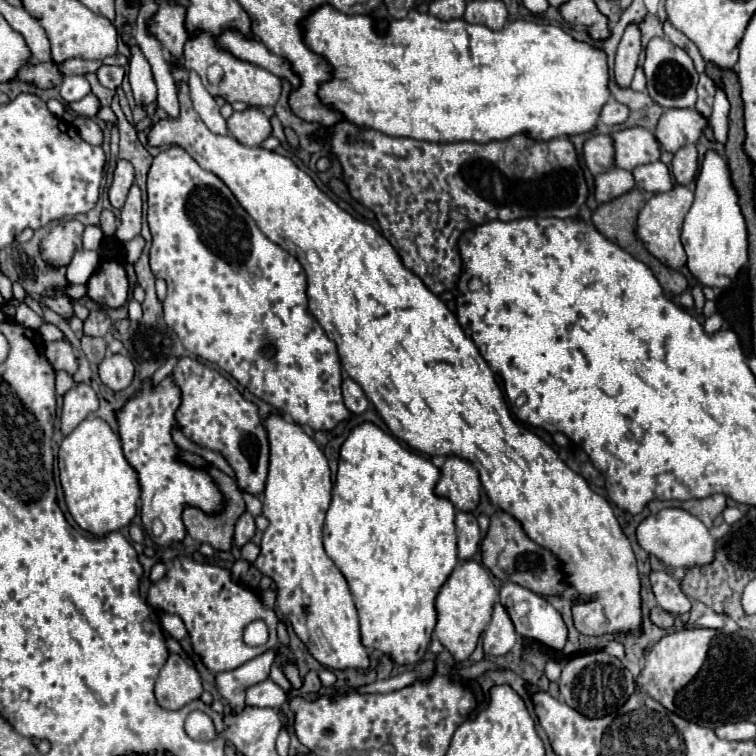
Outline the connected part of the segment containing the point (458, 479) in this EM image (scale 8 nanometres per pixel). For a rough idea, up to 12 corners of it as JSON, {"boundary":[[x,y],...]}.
{"boundary":[[448,456],[434,492],[456,510],[472,512],[480,502],[474,466]]}

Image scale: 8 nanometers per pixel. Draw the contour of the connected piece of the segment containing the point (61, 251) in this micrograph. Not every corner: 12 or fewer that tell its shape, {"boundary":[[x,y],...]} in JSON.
{"boundary":[[80,220],[56,224],[42,240],[44,260],[66,266],[82,246]]}

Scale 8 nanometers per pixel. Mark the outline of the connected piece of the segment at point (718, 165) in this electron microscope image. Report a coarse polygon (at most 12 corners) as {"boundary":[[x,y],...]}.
{"boundary":[[710,150],[682,244],[690,274],[728,288],[748,238],[726,160]]}

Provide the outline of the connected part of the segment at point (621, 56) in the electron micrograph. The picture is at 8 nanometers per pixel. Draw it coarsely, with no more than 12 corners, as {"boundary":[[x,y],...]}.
{"boundary":[[628,26],[616,52],[614,80],[628,88],[640,56],[640,30]]}

